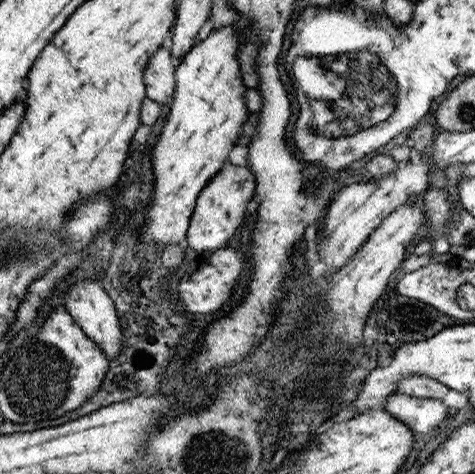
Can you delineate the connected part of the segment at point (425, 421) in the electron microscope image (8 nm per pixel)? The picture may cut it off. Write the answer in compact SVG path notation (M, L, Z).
M393 392L383 403L382 408L387 410L395 419L407 424L415 433L430 433L440 426L448 414L448 406L442 399L425 399L408 396L398 392Z

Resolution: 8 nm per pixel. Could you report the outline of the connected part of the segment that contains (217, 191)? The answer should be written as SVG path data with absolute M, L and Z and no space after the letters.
M226 161L218 175L212 178L196 200L186 240L193 249L194 256L208 255L233 244L231 239L244 220L244 210L252 201L255 188L256 181L248 167Z

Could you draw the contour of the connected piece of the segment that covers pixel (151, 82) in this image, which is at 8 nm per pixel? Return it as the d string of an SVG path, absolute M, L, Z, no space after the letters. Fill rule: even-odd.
M163 45L150 57L143 74L147 97L161 106L170 104L175 89L176 69L170 48Z

